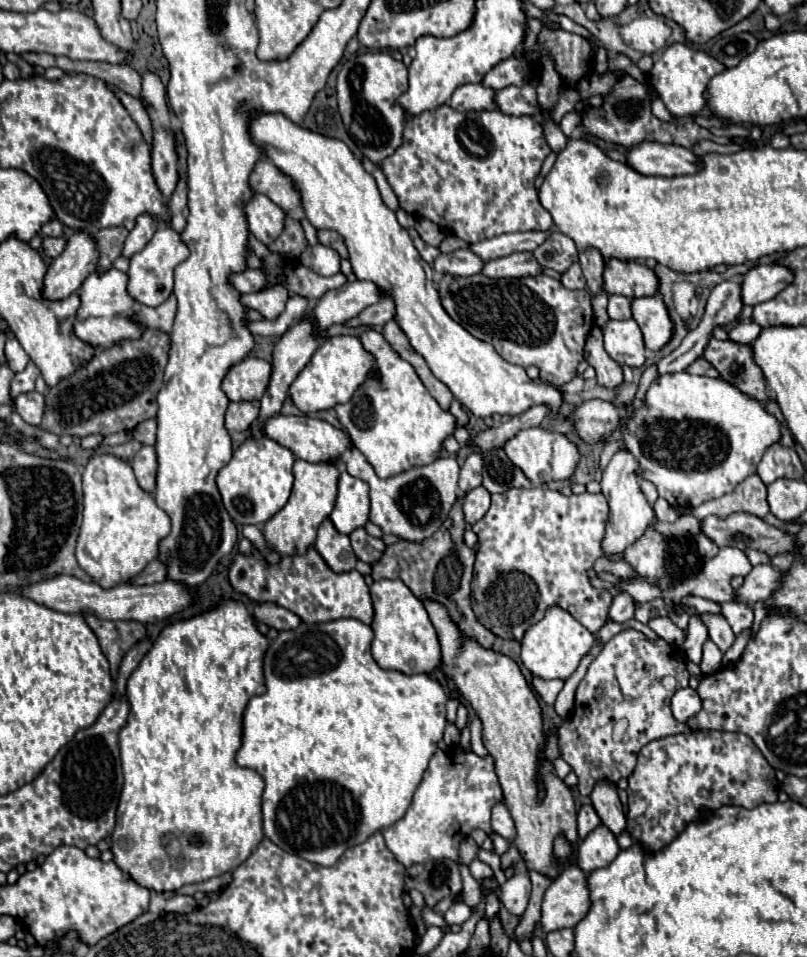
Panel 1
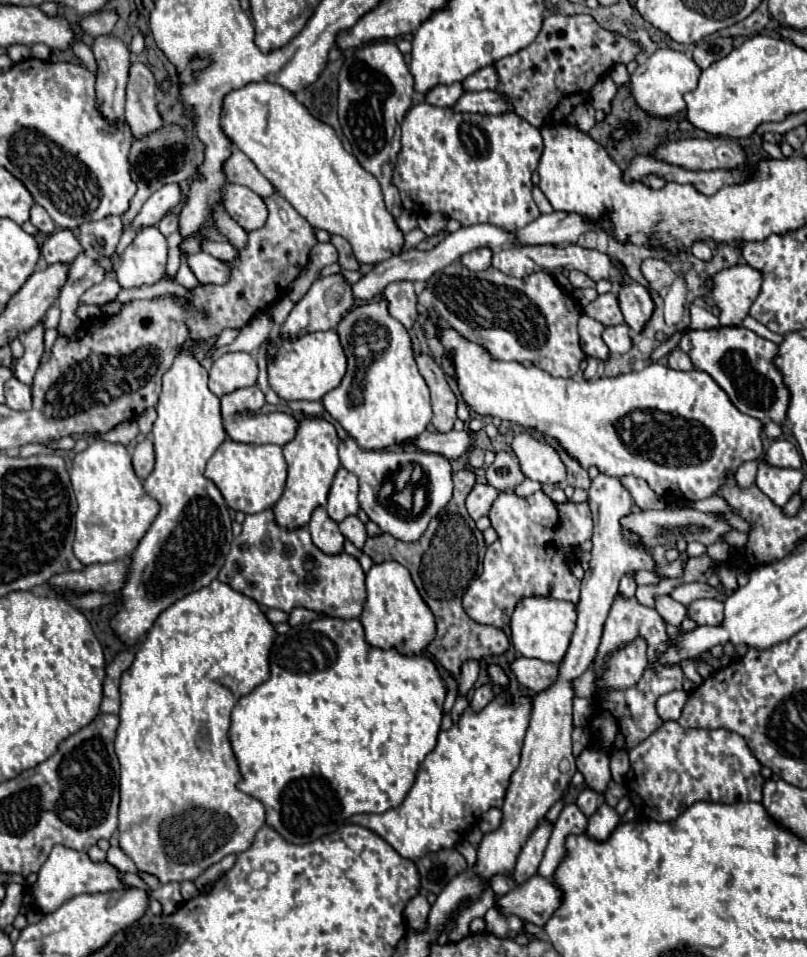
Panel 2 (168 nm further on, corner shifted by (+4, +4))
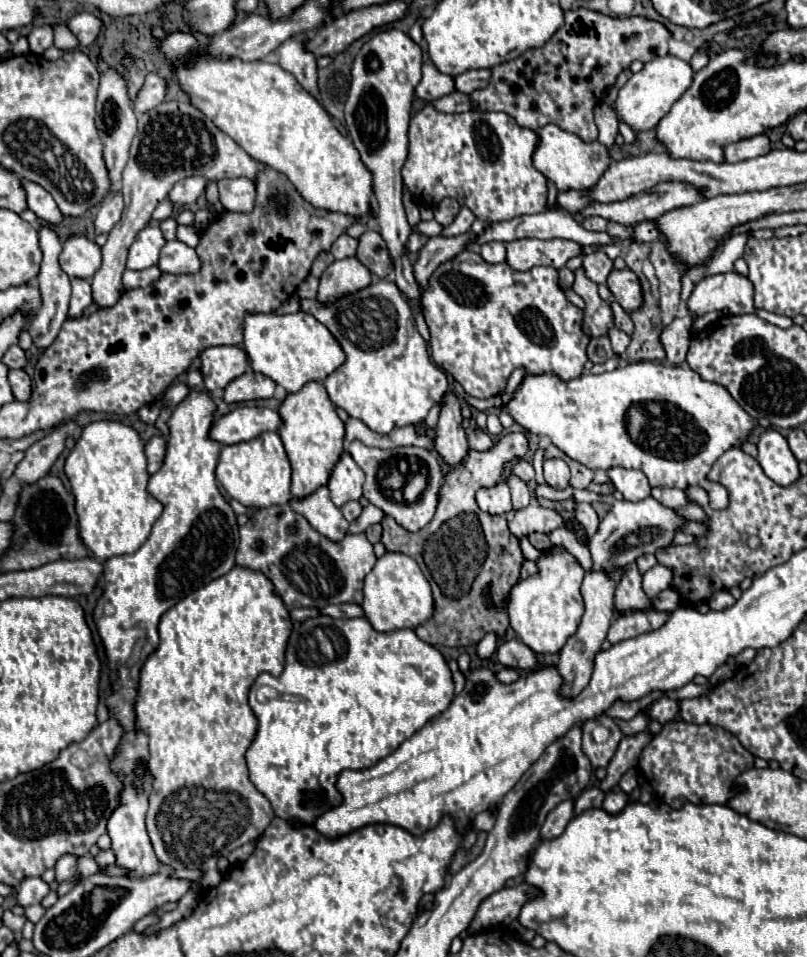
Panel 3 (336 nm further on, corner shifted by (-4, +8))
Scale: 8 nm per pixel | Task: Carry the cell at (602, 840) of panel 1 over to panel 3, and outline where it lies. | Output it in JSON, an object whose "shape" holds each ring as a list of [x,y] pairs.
{"shape":[[[609,792],[603,800],[603,810],[607,814],[619,814],[627,806],[627,794],[625,792]]]}

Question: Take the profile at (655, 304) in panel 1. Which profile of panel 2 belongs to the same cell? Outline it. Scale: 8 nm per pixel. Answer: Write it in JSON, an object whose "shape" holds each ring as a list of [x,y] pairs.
{"shape":[[[625,280],[625,284],[621,284],[621,288],[619,288],[617,300],[619,300],[619,306],[625,316],[627,326],[633,332],[641,332],[655,308],[647,288],[643,288],[635,280]]]}

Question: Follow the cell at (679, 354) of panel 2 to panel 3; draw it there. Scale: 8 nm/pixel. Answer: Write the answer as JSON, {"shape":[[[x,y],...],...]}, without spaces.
{"shape":[[[691,316],[687,318],[675,318],[661,334],[661,342],[667,352],[667,360],[675,366],[683,366],[687,352],[689,352],[689,340],[691,340]]]}

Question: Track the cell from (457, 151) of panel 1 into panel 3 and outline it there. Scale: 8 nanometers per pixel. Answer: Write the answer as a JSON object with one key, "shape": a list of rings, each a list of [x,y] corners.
{"shape":[[[425,104],[413,118],[409,128],[409,156],[403,166],[403,182],[417,204],[433,208],[443,198],[455,198],[469,208],[479,220],[511,220],[521,214],[539,214],[547,210],[547,180],[533,166],[533,154],[539,144],[539,134],[523,128],[505,112],[465,112],[445,114]]]}

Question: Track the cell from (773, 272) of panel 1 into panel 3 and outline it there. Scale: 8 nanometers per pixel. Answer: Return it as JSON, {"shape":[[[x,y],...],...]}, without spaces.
{"shape":[[[733,272],[715,274],[703,278],[691,298],[689,298],[689,310],[693,314],[707,314],[715,310],[727,310],[729,314],[755,314],[753,306],[753,284],[747,276]]]}

